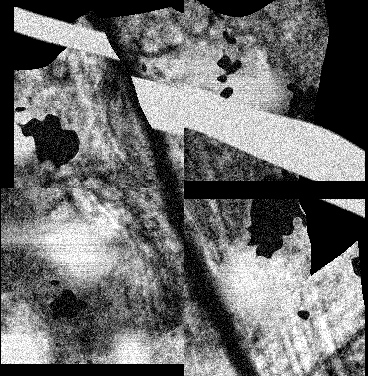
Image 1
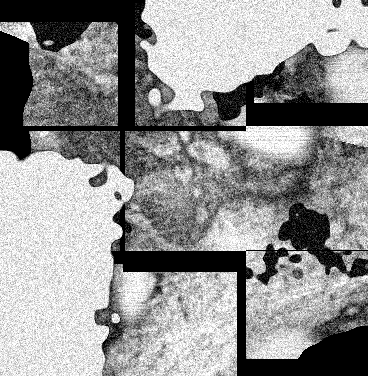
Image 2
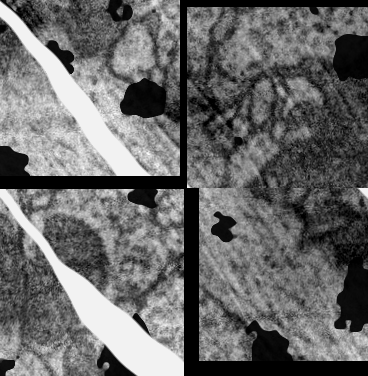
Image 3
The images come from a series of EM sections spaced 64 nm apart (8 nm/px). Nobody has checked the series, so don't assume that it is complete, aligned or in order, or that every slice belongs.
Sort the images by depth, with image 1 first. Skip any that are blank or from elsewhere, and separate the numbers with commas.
1, 3, 2

